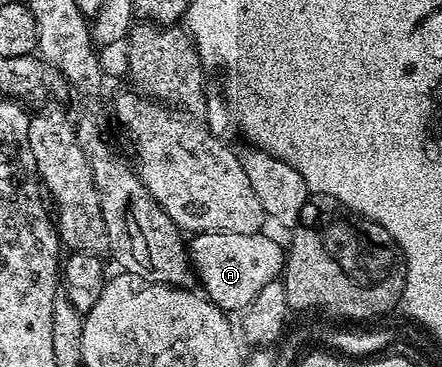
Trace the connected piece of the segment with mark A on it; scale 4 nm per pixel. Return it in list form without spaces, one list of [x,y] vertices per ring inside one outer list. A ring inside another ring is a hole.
[[[198,232],[191,238],[194,239],[189,239],[188,253],[190,264],[194,267],[194,273],[200,286],[202,282],[201,293],[227,312],[245,311],[246,307],[252,304],[252,300],[256,300],[260,288],[279,281],[286,264],[287,251],[284,249],[283,243],[281,246],[276,239],[269,238],[266,232],[257,234],[204,234]]]

